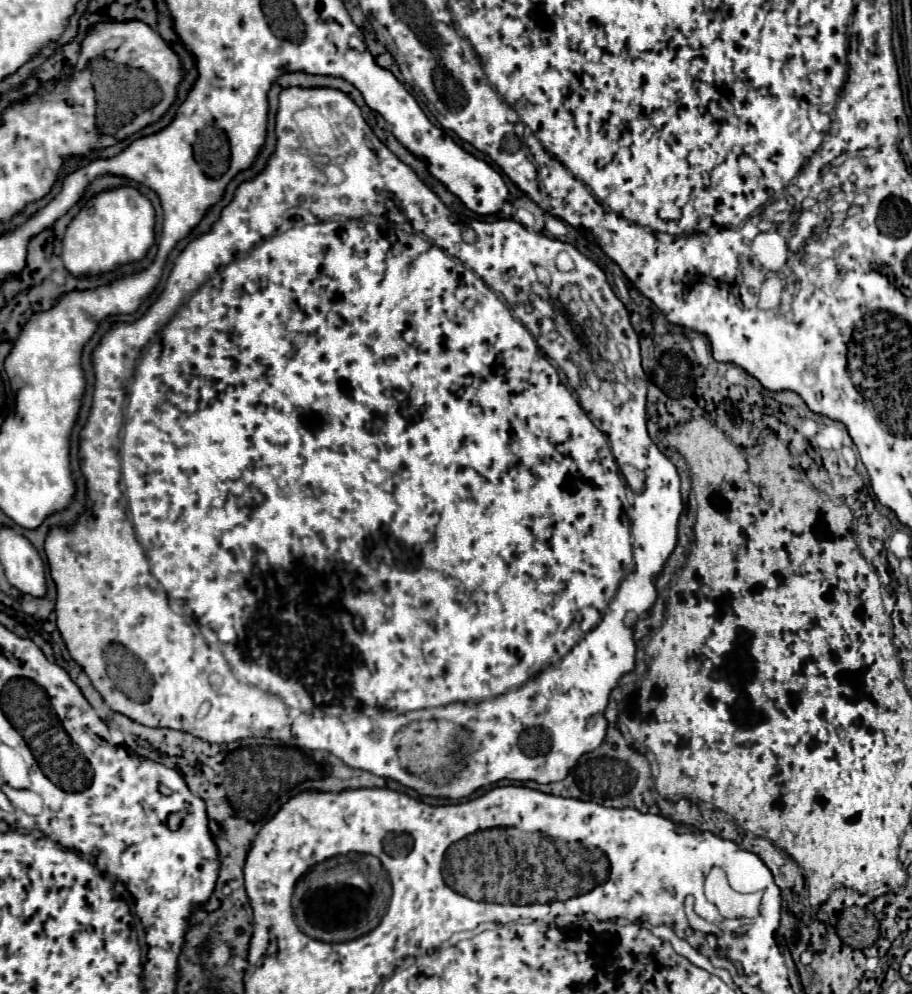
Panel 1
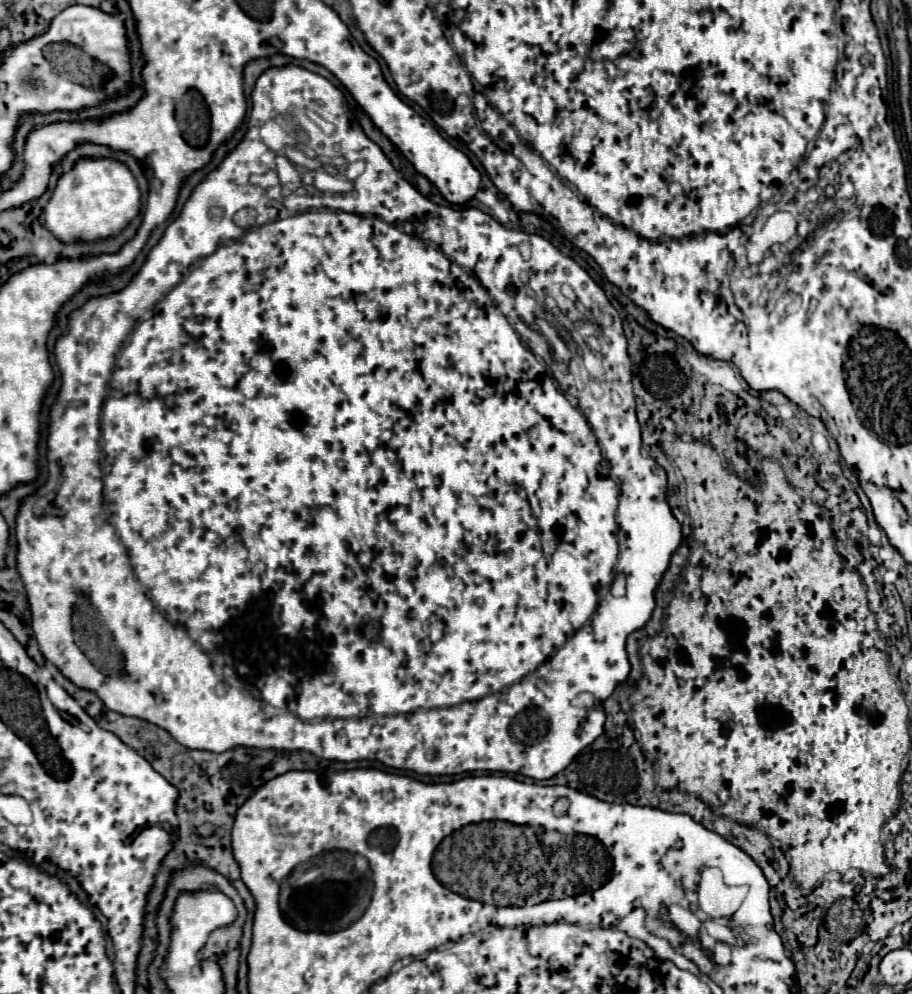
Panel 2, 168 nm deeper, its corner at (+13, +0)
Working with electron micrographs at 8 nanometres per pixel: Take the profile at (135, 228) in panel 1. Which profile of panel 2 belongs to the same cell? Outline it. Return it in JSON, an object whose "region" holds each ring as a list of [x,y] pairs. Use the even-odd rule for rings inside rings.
{"region":[[[79,159],[65,171],[43,209],[47,229],[61,241],[103,239],[123,231],[139,213],[139,187],[129,167],[117,159]]]}

